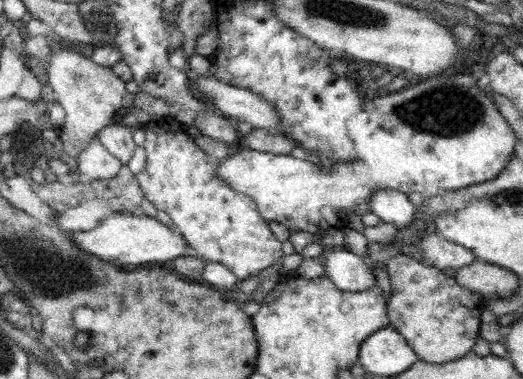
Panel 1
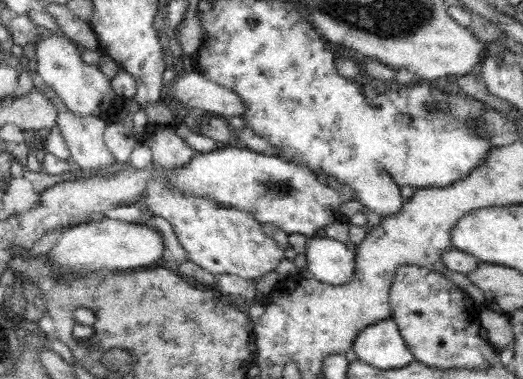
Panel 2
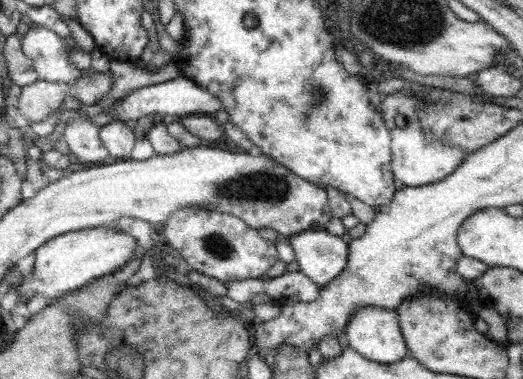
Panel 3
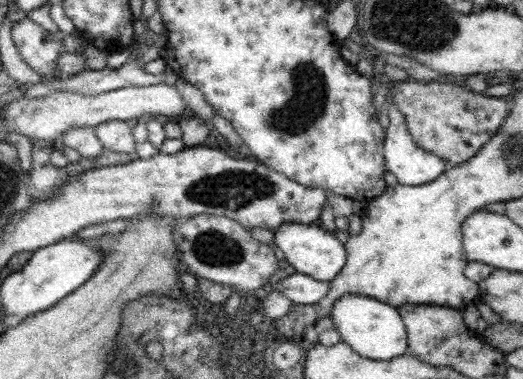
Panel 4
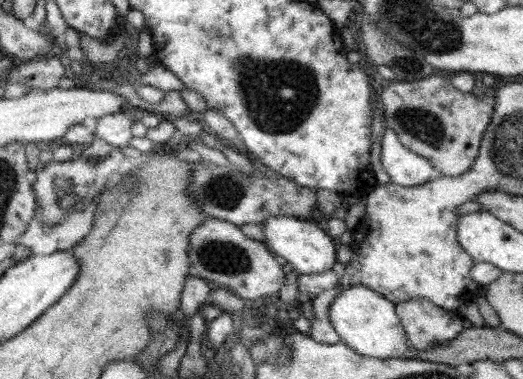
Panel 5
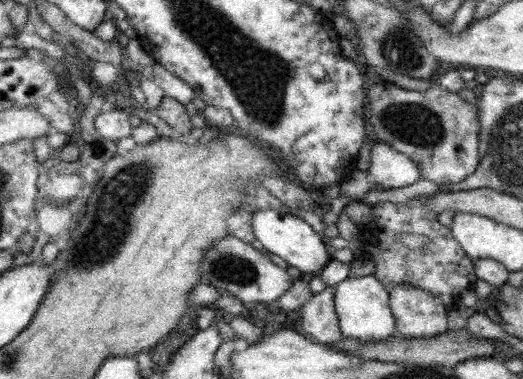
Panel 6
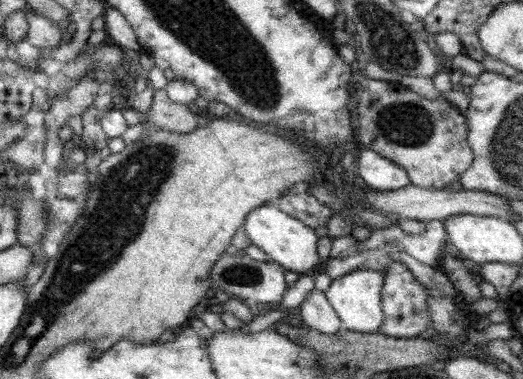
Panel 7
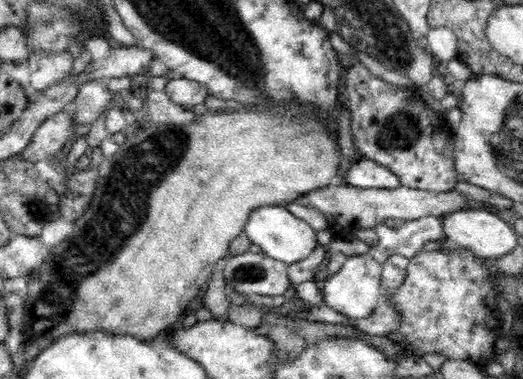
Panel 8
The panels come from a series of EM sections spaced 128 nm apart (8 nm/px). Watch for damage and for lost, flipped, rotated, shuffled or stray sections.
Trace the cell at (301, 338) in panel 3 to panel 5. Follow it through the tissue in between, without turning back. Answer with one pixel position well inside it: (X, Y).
(406, 248)

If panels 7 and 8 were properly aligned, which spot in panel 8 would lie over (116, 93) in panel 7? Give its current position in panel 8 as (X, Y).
(114, 95)

